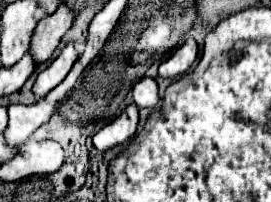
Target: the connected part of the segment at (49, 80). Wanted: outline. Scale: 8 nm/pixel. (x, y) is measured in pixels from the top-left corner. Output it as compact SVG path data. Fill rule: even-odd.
M68 43L62 53L44 69L38 73L36 83L34 83L34 93L36 97L44 97L48 91L52 91L58 83L64 81L68 71L72 69L74 61L78 59L78 51L74 49L74 43Z

